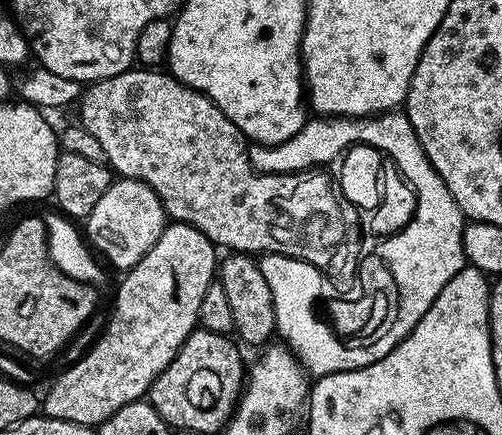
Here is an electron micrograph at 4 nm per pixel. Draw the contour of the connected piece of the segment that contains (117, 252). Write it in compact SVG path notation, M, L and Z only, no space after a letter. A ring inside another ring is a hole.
M119 177L109 189L105 189L105 197L101 197L97 205L93 205L93 213L85 220L85 239L119 273L126 273L139 264L141 257L145 257L149 249L153 249L168 222L167 210L161 205L157 193L149 189L149 185L139 179Z

